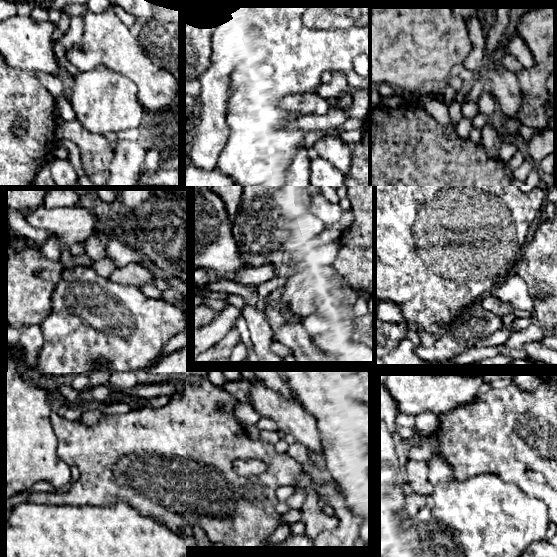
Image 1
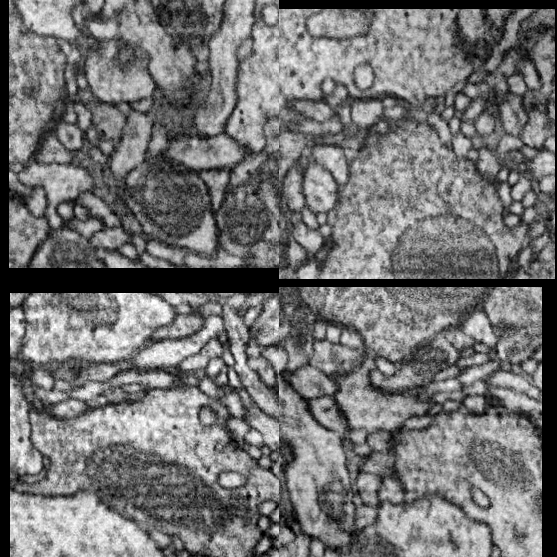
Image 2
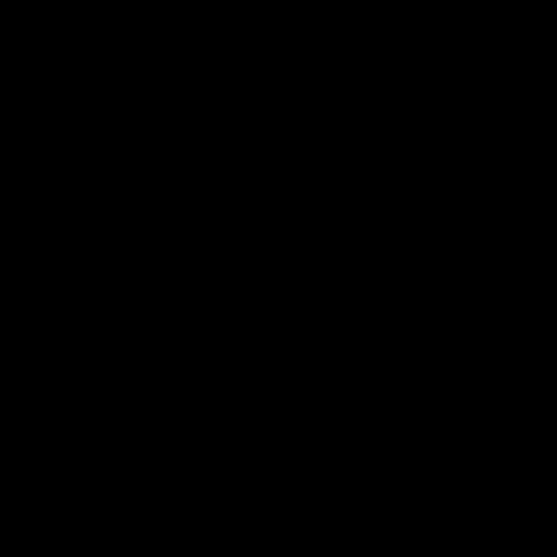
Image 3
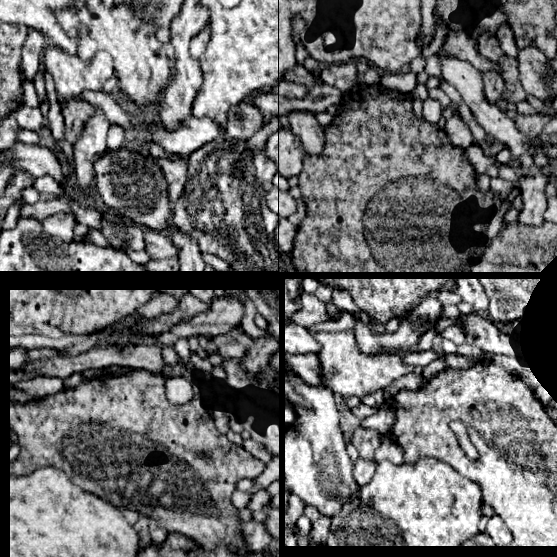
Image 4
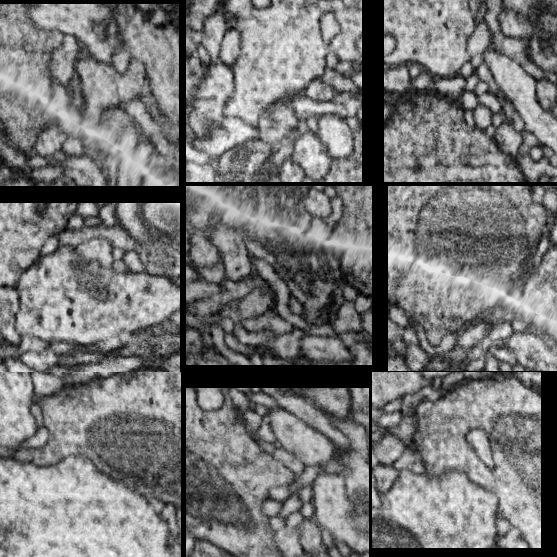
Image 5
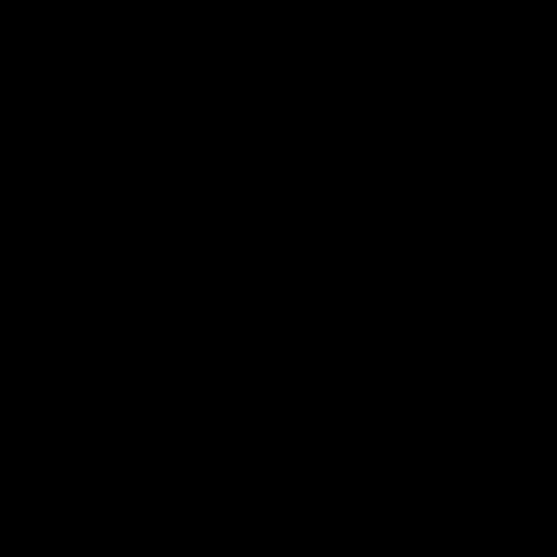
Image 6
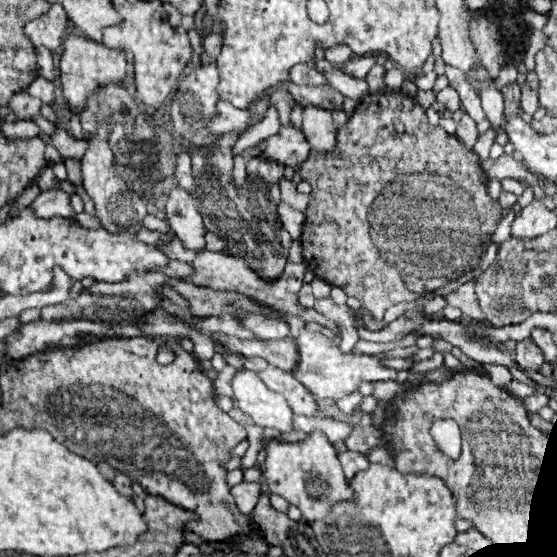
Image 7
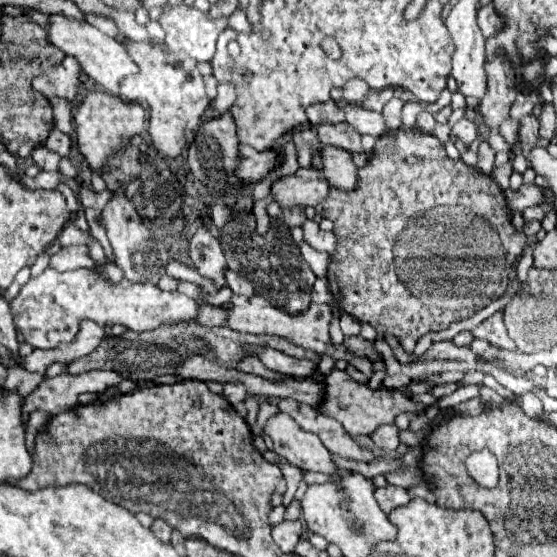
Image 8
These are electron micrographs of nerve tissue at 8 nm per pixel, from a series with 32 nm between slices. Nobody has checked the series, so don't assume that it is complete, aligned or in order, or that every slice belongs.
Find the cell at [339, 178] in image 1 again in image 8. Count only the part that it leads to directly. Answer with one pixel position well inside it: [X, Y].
[308, 188]

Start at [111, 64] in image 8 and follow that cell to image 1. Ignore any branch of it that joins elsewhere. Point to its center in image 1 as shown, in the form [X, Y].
[25, 44]

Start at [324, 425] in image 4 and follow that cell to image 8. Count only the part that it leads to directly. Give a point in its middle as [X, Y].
[347, 513]

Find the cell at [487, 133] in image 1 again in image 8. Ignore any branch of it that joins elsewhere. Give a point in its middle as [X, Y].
[486, 157]

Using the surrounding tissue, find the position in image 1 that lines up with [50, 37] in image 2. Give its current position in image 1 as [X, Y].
[35, 73]

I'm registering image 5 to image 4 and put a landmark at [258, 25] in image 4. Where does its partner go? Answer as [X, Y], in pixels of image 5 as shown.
[289, 28]

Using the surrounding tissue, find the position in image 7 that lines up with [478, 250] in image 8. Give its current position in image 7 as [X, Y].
[454, 220]

